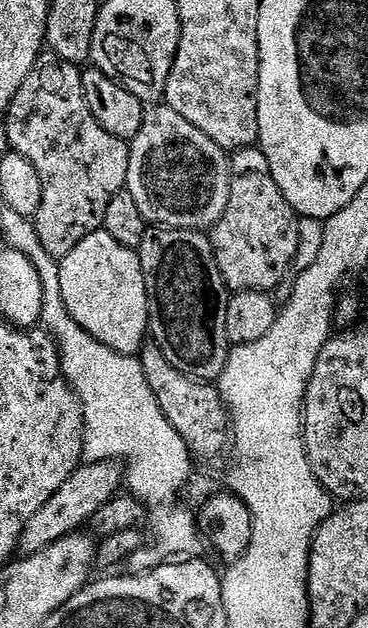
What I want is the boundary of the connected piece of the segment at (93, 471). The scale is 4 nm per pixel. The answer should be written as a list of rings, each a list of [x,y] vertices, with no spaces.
[[[93,460],[80,463],[75,473],[27,520],[19,536],[18,551],[27,555],[41,550],[63,536],[74,533],[86,520],[92,521],[97,510],[101,510],[101,506],[108,504],[120,491],[124,480],[124,469],[116,461]]]

